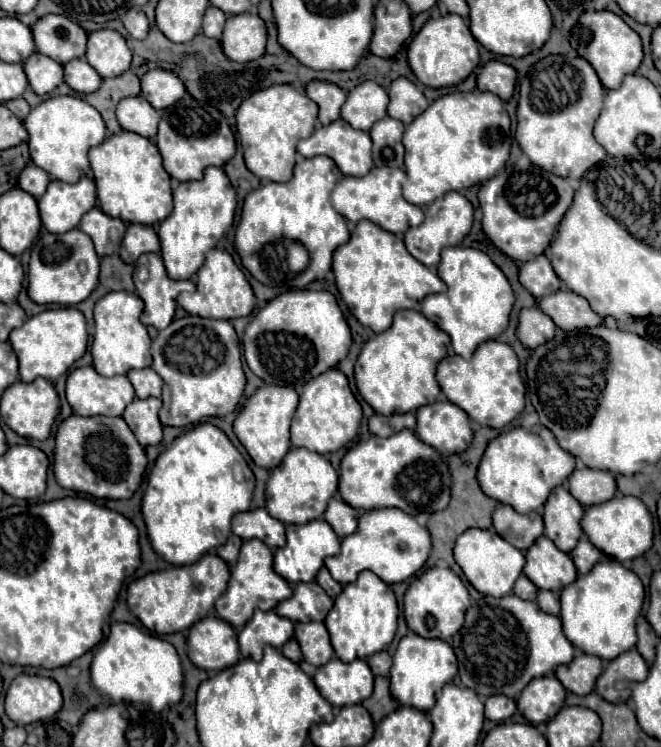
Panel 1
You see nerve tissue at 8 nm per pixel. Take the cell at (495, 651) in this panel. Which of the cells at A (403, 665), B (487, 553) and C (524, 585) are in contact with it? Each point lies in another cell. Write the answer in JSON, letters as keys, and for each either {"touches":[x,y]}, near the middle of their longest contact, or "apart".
{"A":{"touches":[455,657]},"B":{"touches":[497,597]},"C":{"touches":[523,598]}}

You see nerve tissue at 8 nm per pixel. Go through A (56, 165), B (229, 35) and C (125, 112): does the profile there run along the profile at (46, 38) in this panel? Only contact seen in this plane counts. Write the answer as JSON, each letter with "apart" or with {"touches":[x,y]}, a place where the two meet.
{"A":"apart","B":"apart","C":"apart"}

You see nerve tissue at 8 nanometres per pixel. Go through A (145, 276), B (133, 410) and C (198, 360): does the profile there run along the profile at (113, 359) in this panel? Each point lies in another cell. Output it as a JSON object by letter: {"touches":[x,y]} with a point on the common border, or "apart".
{"A":{"touches":[142,309]},"B":"apart","C":{"touches":[151,353]}}

